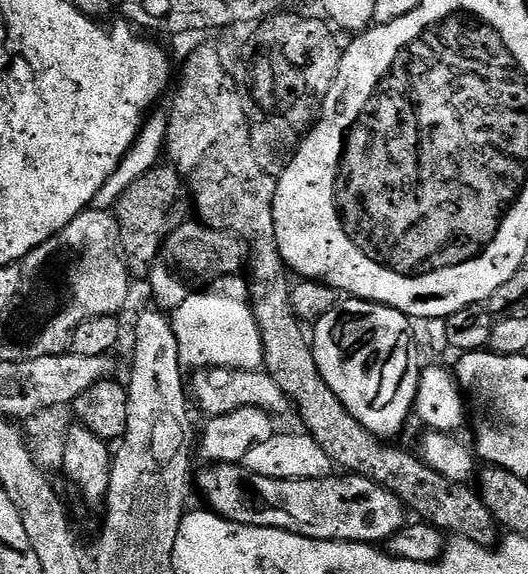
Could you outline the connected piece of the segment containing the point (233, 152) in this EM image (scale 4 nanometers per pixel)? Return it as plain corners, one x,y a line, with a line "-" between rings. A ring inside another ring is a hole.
199,46
187,58
183,71
178,71
177,82
179,87
175,90
175,99
171,102
171,114
167,124
167,138
165,154
170,165
174,166
183,175
188,187
189,198
193,203
198,217
204,226
212,226
218,230
230,230
247,241
249,247
249,293
253,303
255,319
259,325
263,340
263,366
281,384
281,388
291,399
294,409
299,409
299,418
303,421
302,429
311,435
321,448
331,458
332,463
340,471
357,476
365,476
377,484
381,484
393,496
403,501
404,506
412,515
418,516
422,521
432,522
439,530
454,536
459,540
475,542
478,546
494,547
501,538
501,527
495,520
493,512
489,510
483,499
479,497
478,489
472,488
465,482
445,480
441,472
429,468
418,453
410,454
407,450
398,450
386,441
380,440
375,434
363,429
363,425
337,400
333,388
325,384
321,372
317,368
315,351
312,339
305,331
304,323
293,312
291,303
292,275
287,265
283,263
283,256
277,244
277,232
273,220
273,204
275,203
276,179
266,174
257,164
257,156
253,156
251,143
251,129
247,123
247,113
243,107
243,95
240,87
231,79
223,58
211,46

